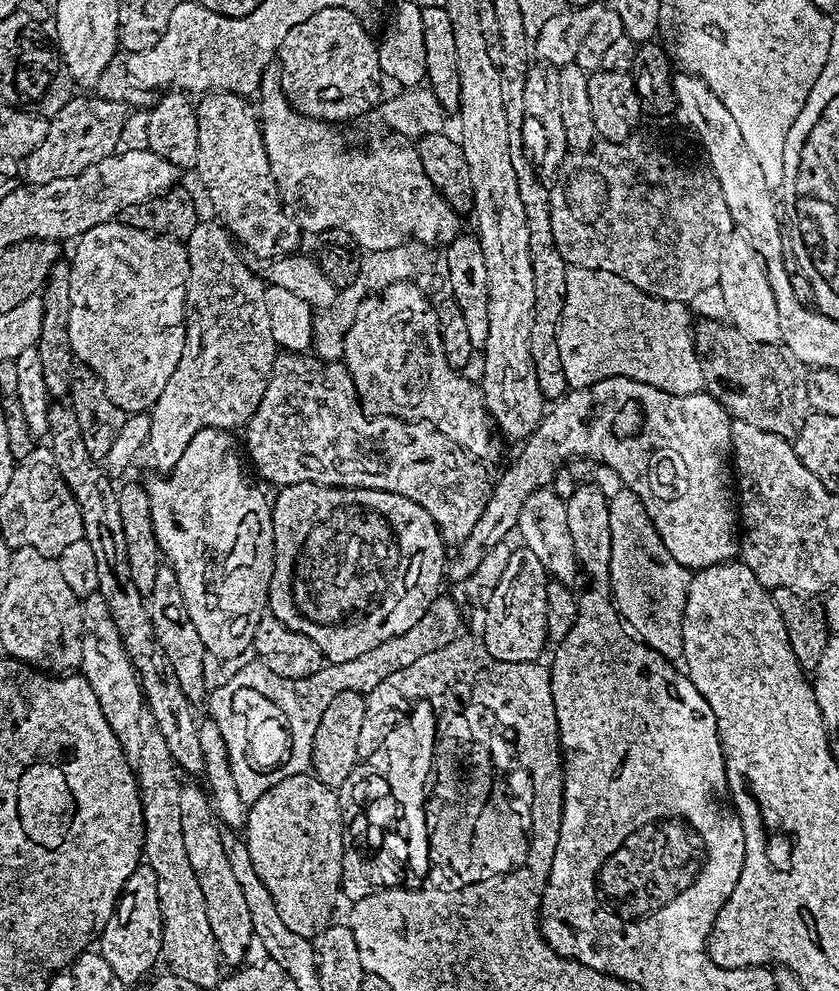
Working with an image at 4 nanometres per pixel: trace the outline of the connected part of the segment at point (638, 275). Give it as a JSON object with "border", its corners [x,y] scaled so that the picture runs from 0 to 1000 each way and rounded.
{"border":[[[754,135],[747,137],[739,145],[727,145],[715,143],[704,151],[687,151],[672,158],[672,164],[665,171],[667,187],[656,194],[656,228],[660,232],[660,244],[665,248],[665,256],[683,270],[697,270],[698,272],[713,272],[722,276],[732,276],[751,289],[756,289],[763,295],[769,295],[771,299],[779,299],[783,303],[809,303],[821,305],[828,299],[838,297],[843,291],[855,290],[858,277],[856,268],[858,267],[858,250],[865,245],[863,233],[870,230],[868,220],[868,209],[865,208],[858,189],[849,181],[843,173],[833,174],[830,170],[824,170],[820,165],[814,165],[810,161],[805,161],[784,142],[777,137],[763,137]]]}

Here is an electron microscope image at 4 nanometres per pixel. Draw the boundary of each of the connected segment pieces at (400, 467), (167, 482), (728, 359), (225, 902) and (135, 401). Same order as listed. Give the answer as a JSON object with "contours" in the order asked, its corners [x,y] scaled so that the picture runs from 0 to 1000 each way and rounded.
{"contours":[[[[335,354],[330,358],[324,370],[324,376],[319,382],[319,388],[312,398],[312,406],[308,406],[308,410],[303,414],[300,421],[296,423],[290,436],[291,444],[296,447],[297,461],[294,460],[294,463],[298,468],[298,463],[300,463],[300,468],[305,471],[306,477],[304,476],[304,479],[306,481],[310,479],[312,483],[329,488],[328,490],[337,490],[340,488],[383,488],[390,492],[445,492],[456,496],[479,498],[484,503],[498,507],[503,511],[503,515],[508,515],[508,519],[513,519],[513,523],[520,529],[520,534],[524,537],[524,542],[529,544],[530,550],[534,551],[548,550],[555,543],[555,539],[560,539],[560,535],[565,535],[565,527],[570,527],[570,523],[574,519],[574,511],[579,511],[582,506],[584,483],[582,484],[582,476],[572,469],[576,467],[569,461],[561,460],[551,450],[546,450],[540,444],[532,442],[532,438],[522,435],[516,428],[508,428],[499,424],[484,424],[476,420],[439,419],[429,408],[429,403],[424,401],[424,391],[409,366],[392,365],[372,357]]],[[[242,432],[241,434],[236,434],[236,438],[231,438],[231,442],[226,442],[226,448],[222,450],[222,454],[217,454],[217,462],[212,462],[212,466],[205,471],[204,476],[199,477],[199,479],[194,482],[186,482],[191,484],[175,485],[174,488],[176,502],[179,503],[179,527],[181,528],[181,534],[184,535],[184,543],[191,552],[191,560],[197,566],[199,566],[199,568],[200,565],[205,568],[205,577],[210,580],[206,581],[207,588],[215,592],[215,598],[222,607],[222,620],[226,620],[226,628],[231,628],[231,636],[236,636],[236,644],[241,644],[244,659],[247,659],[249,663],[259,662],[262,666],[277,666],[280,662],[288,661],[291,657],[294,659],[297,655],[299,655],[300,645],[303,644],[303,636],[308,632],[311,622],[316,621],[319,613],[319,592],[322,591],[322,583],[324,582],[324,515],[322,512],[322,505],[321,502],[315,502],[313,498],[310,497],[303,489],[300,489],[302,481],[299,479],[296,481],[294,478],[291,477],[292,465],[288,463],[288,460],[288,465],[286,465],[286,460],[281,457],[281,444],[277,440],[280,439],[278,439],[275,435],[265,432]]],[[[844,323],[827,331],[830,359],[837,369],[839,392],[874,424],[894,426],[894,430],[918,438],[948,441],[965,413],[951,379],[949,383],[950,372],[945,364],[933,354],[924,355],[924,350],[897,349],[876,331],[863,327]]],[[[221,790],[212,801],[212,817],[217,817],[217,850],[222,854],[222,866],[226,866],[226,874],[231,876],[231,882],[236,886],[236,894],[241,894],[246,926],[250,928],[259,962],[268,970],[272,968],[274,972],[285,974],[292,968],[296,955],[303,948],[298,920],[293,918],[288,896],[280,889],[279,880],[274,878],[265,842],[257,838],[260,831],[255,826],[249,800],[238,791],[237,793]]],[[[142,224],[118,226],[103,232],[89,243],[91,255],[83,258],[83,349],[86,357],[99,370],[106,371],[117,381],[122,381],[122,390],[126,390],[126,398],[131,398],[131,406],[144,412],[149,418],[176,416],[188,406],[188,398],[198,394],[198,385],[203,385],[203,377],[212,373],[212,365],[219,352],[219,302],[224,288],[224,252],[216,243],[203,238],[185,238],[181,234],[160,232]]]]}

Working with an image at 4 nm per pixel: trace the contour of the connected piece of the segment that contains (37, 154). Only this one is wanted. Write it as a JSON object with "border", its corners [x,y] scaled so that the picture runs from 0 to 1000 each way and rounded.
{"border":[[[113,95],[87,96],[79,107],[74,107],[74,111],[57,121],[55,139],[50,139],[43,150],[26,162],[26,174],[36,174],[26,176],[27,181],[38,188],[54,186],[64,184],[64,180],[83,180],[103,172],[103,168],[122,163],[122,159],[135,156],[145,125],[154,114],[149,106],[120,101]]]}

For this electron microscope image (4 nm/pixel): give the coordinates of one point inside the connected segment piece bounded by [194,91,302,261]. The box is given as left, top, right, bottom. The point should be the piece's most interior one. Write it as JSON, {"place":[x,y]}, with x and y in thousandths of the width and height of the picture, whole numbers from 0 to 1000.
{"place":[277,163]}

